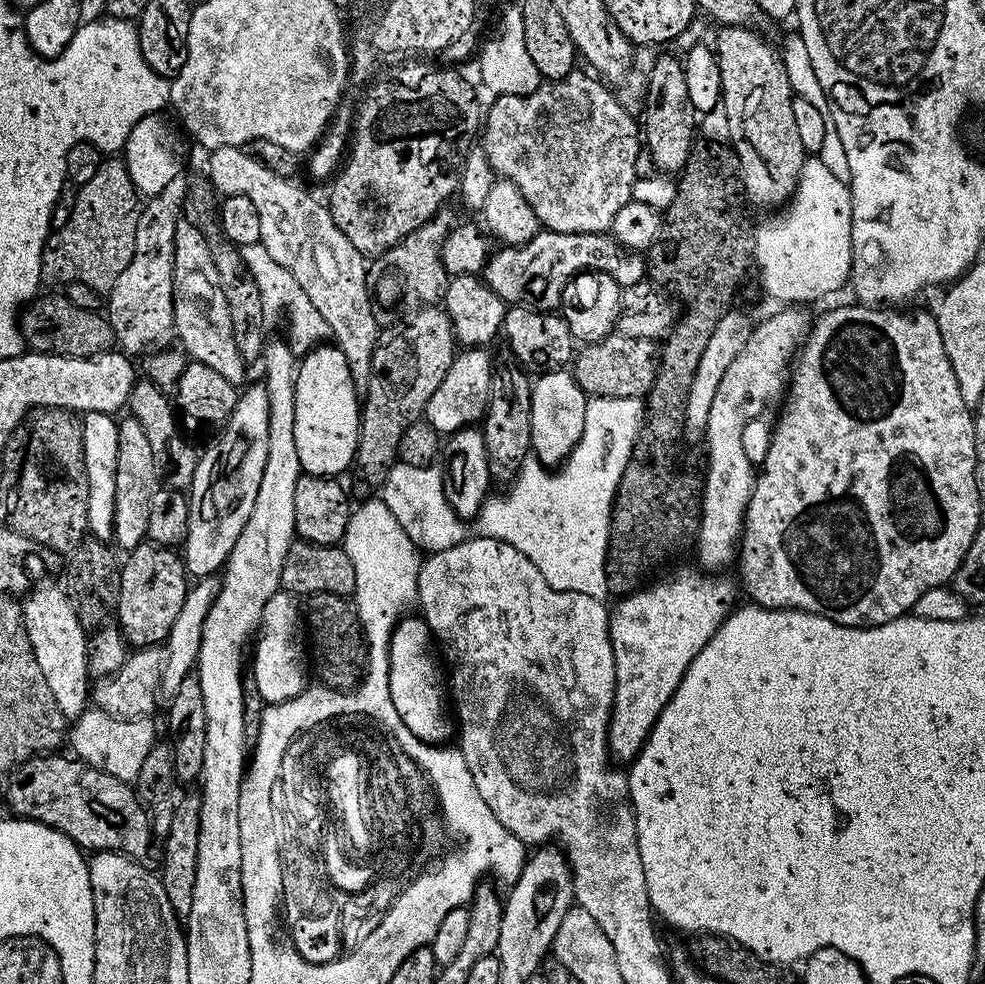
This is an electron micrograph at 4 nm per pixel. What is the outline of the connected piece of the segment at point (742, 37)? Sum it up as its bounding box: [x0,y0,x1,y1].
[714,26,806,209]

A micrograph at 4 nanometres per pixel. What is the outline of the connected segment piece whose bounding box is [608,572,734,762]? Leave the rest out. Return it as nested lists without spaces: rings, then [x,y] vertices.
[[[680,572],[677,576],[672,576],[669,580],[664,580],[661,584],[653,583],[651,586],[645,586],[638,592],[632,592],[628,596],[617,599],[614,607],[611,609],[608,618],[608,633],[610,634],[610,642],[614,650],[614,670],[616,671],[616,689],[614,690],[614,698],[612,699],[612,717],[608,719],[608,751],[613,757],[616,756],[625,762],[635,760],[640,749],[643,748],[645,740],[652,732],[653,726],[656,724],[656,719],[662,714],[662,710],[670,702],[670,698],[676,693],[676,687],[682,682],[682,678],[686,674],[686,670],[690,666],[690,662],[699,654],[706,646],[706,642],[715,634],[724,623],[724,617],[733,611],[734,603],[732,604],[732,584],[728,580],[723,580],[723,575],[704,574],[708,576],[700,577],[696,572]]]

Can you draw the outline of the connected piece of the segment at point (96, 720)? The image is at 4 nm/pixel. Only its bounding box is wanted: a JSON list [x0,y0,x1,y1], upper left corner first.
[66,706,157,782]

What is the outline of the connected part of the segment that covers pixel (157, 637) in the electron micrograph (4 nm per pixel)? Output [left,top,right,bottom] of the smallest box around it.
[114,542,190,649]

